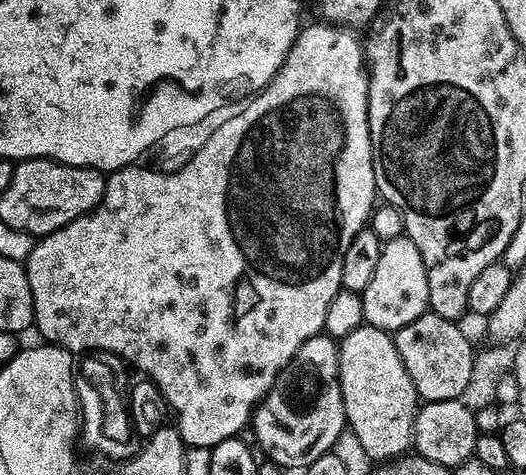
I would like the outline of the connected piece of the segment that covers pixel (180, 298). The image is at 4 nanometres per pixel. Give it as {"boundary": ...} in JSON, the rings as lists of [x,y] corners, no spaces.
{"boundary":[[[319,22],[320,24],[308,24],[305,28],[301,27],[296,33],[296,40],[292,43],[292,49],[284,56],[282,66],[272,76],[272,83],[261,88],[258,95],[243,107],[227,117],[224,124],[217,127],[216,132],[210,134],[208,148],[203,148],[200,156],[192,160],[194,166],[188,164],[184,167],[184,172],[180,175],[155,176],[152,172],[132,173],[124,167],[120,167],[117,172],[111,173],[110,179],[104,185],[104,197],[96,205],[93,211],[87,212],[80,219],[70,222],[64,228],[54,230],[48,236],[39,237],[34,246],[30,259],[27,261],[28,281],[30,290],[34,298],[34,320],[40,324],[40,332],[45,341],[50,344],[59,344],[61,348],[67,348],[74,354],[80,352],[92,352],[95,348],[105,348],[108,352],[113,352],[116,356],[121,356],[124,360],[129,360],[132,364],[137,364],[141,368],[143,375],[155,382],[160,388],[167,407],[172,412],[176,411],[177,420],[174,421],[183,443],[188,446],[211,446],[222,442],[225,438],[236,438],[241,435],[240,428],[247,429],[256,411],[257,404],[263,400],[264,396],[272,389],[272,381],[278,378],[278,374],[294,358],[298,348],[301,348],[311,336],[321,331],[326,322],[326,306],[328,300],[334,298],[338,286],[342,285],[342,258],[346,254],[346,244],[354,242],[354,234],[358,234],[369,223],[373,213],[374,205],[378,200],[376,183],[374,182],[374,166],[372,165],[372,143],[370,142],[370,130],[368,129],[368,77],[366,71],[366,53],[361,41],[356,41],[356,36],[351,27],[341,26],[336,22]]]}

